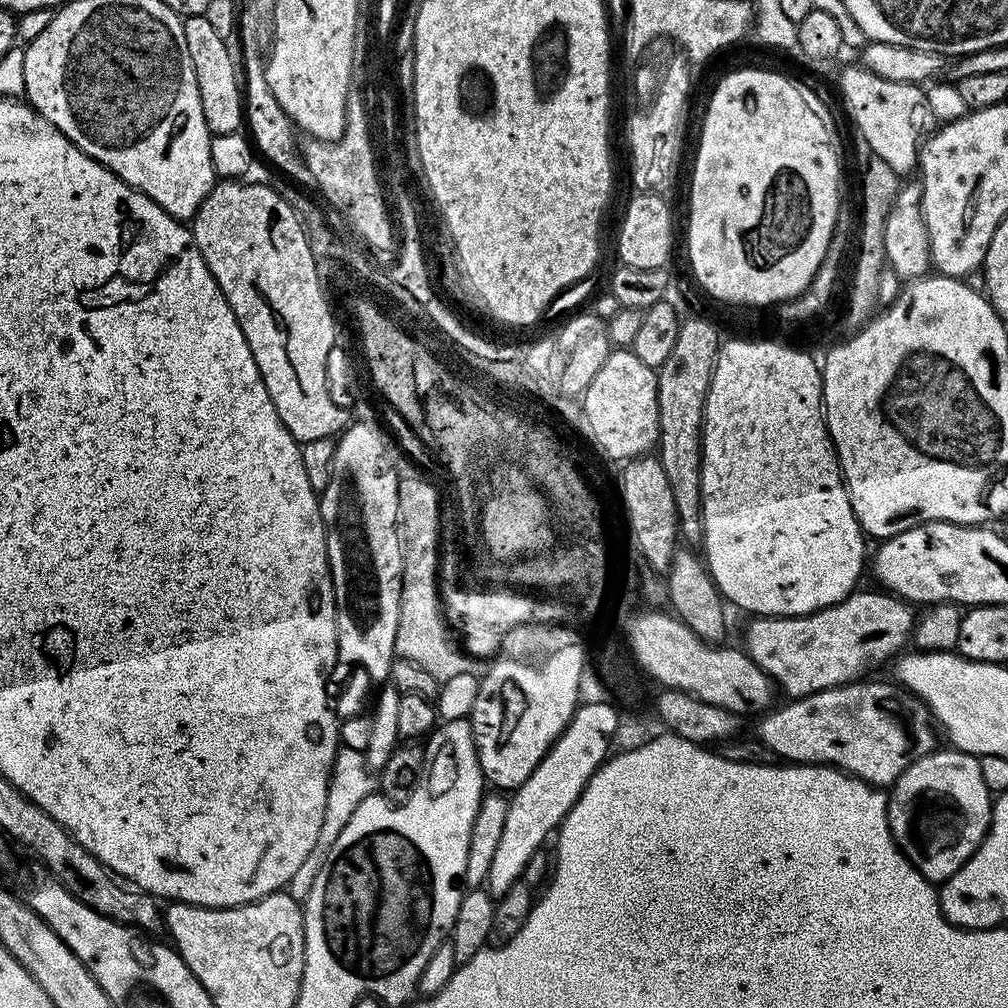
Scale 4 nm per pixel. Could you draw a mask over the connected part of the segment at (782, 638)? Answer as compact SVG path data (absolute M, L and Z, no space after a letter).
M853 590L845 600L808 616L749 619L752 621L744 632L743 651L773 682L784 687L788 698L859 681L867 668L899 657L905 651L904 643L914 636L914 612L912 616L913 609L905 601L884 590L860 591Z

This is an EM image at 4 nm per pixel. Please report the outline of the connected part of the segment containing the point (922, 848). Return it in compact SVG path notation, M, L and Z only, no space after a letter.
M933 750L926 754L928 772L904 772L891 785L888 825L905 858L927 880L943 882L978 850L992 817L993 793L982 782L979 759L969 752Z

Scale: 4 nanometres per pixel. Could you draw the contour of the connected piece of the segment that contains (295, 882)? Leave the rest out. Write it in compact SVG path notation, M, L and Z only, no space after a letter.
M341 745L332 764L331 778L328 780L326 815L323 818L322 828L319 831L318 839L310 850L309 857L298 866L297 873L288 883L287 893L295 900L303 902L307 898L310 887L314 884L322 865L330 852L331 846L337 841L338 835L348 822L358 806L370 796L376 788L376 778L367 764L367 757L352 747Z

